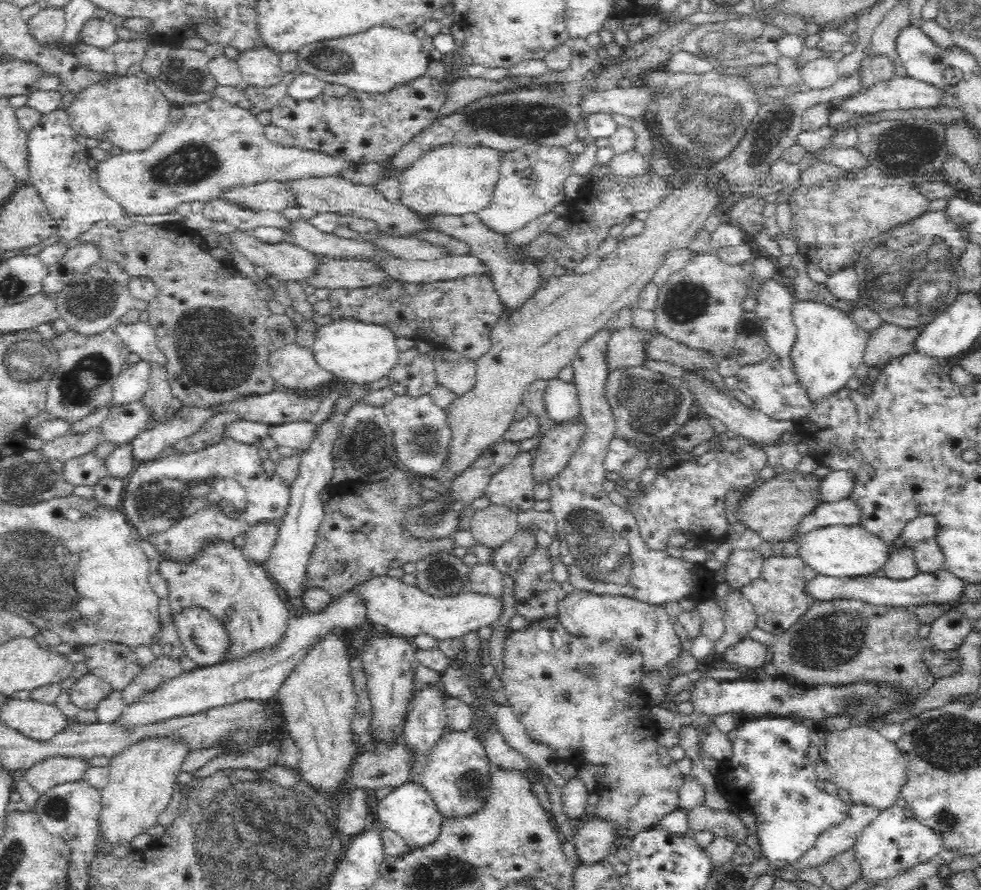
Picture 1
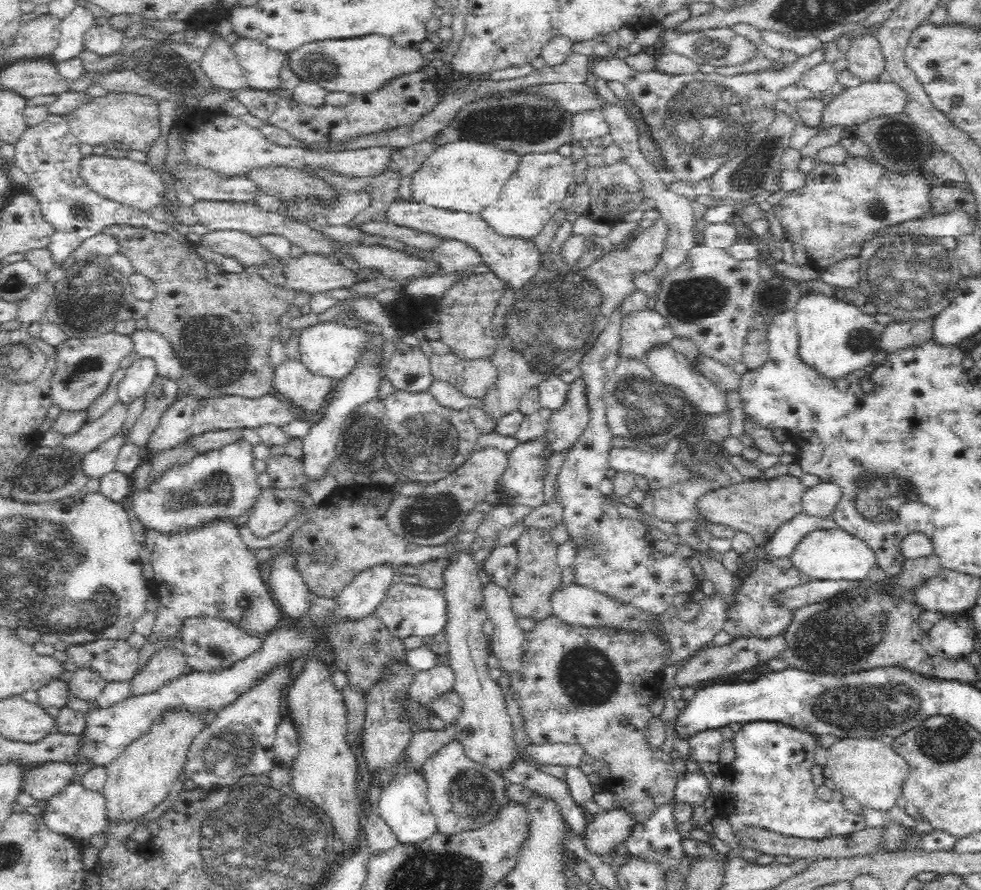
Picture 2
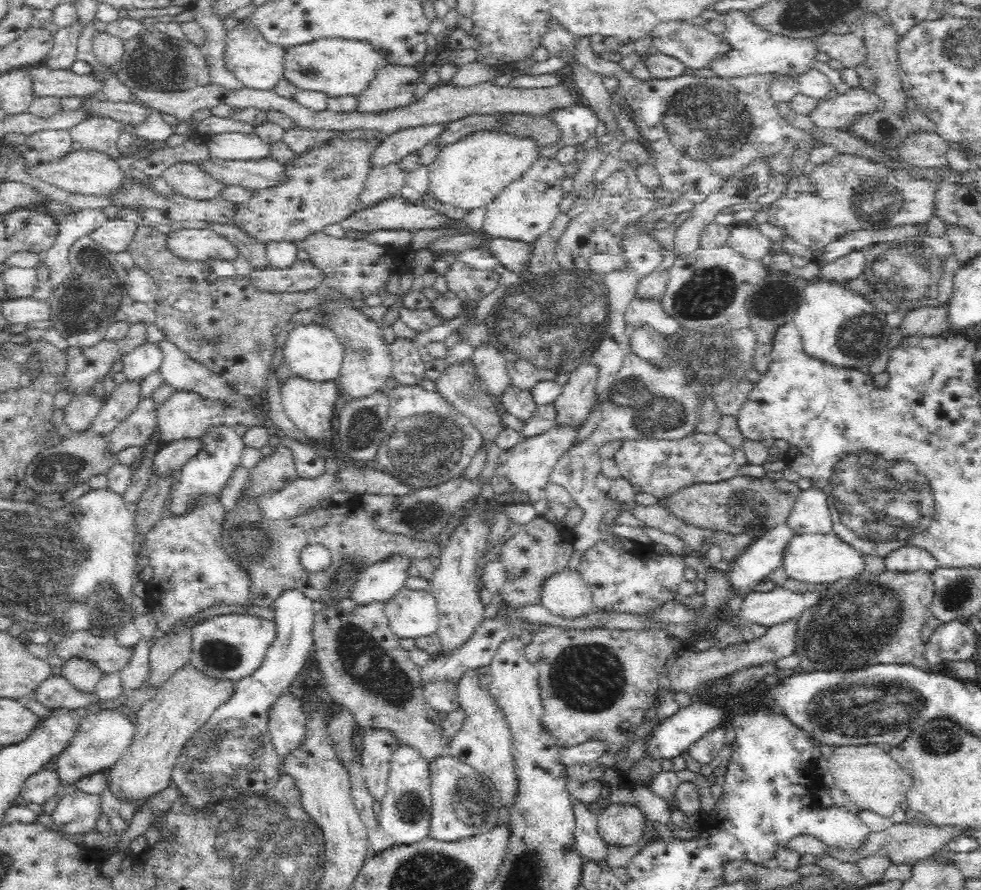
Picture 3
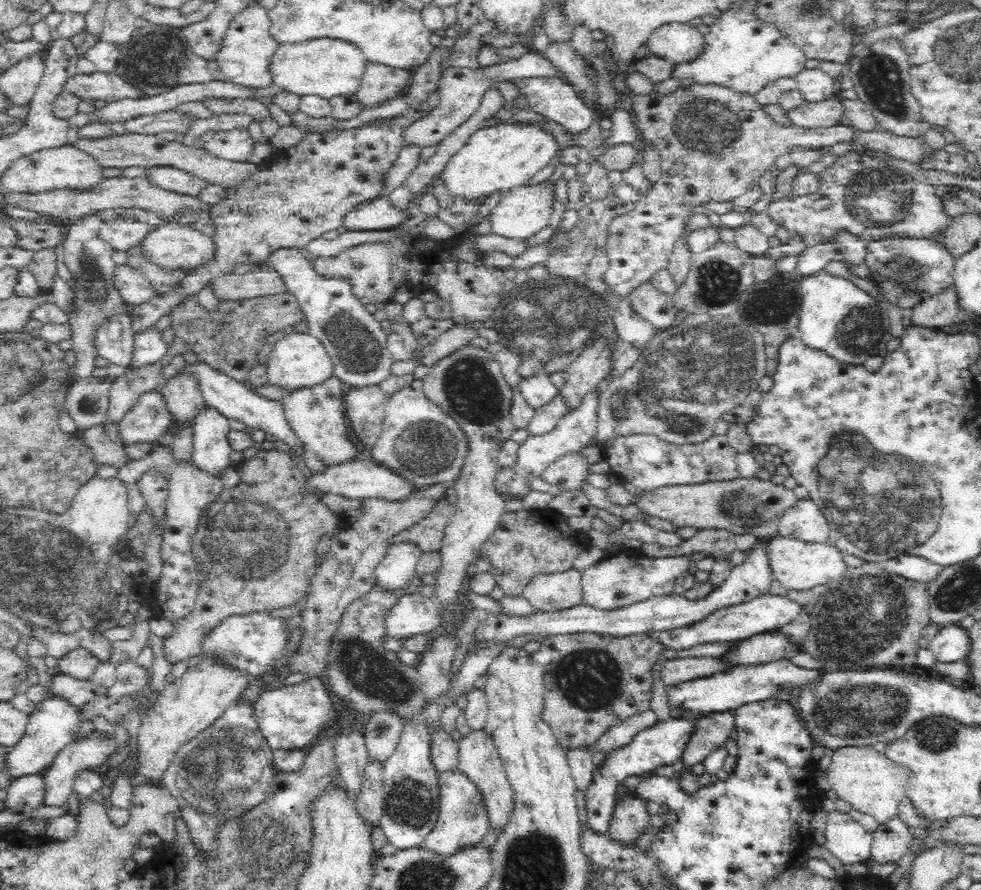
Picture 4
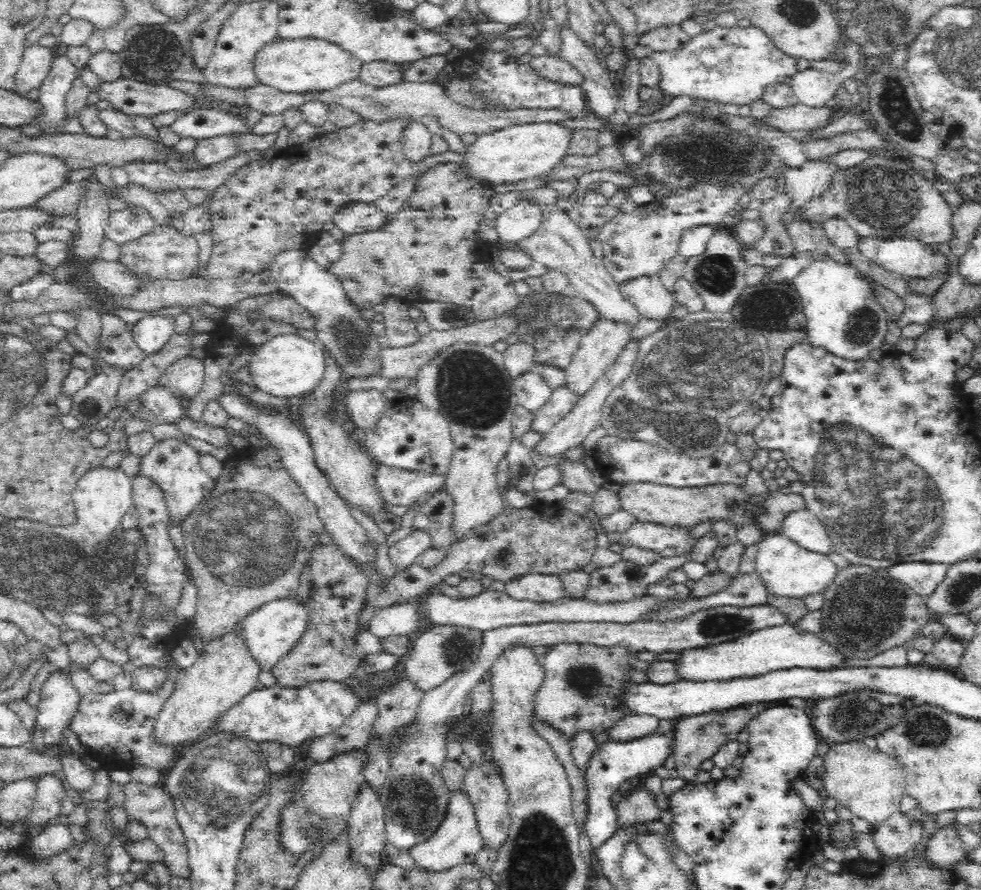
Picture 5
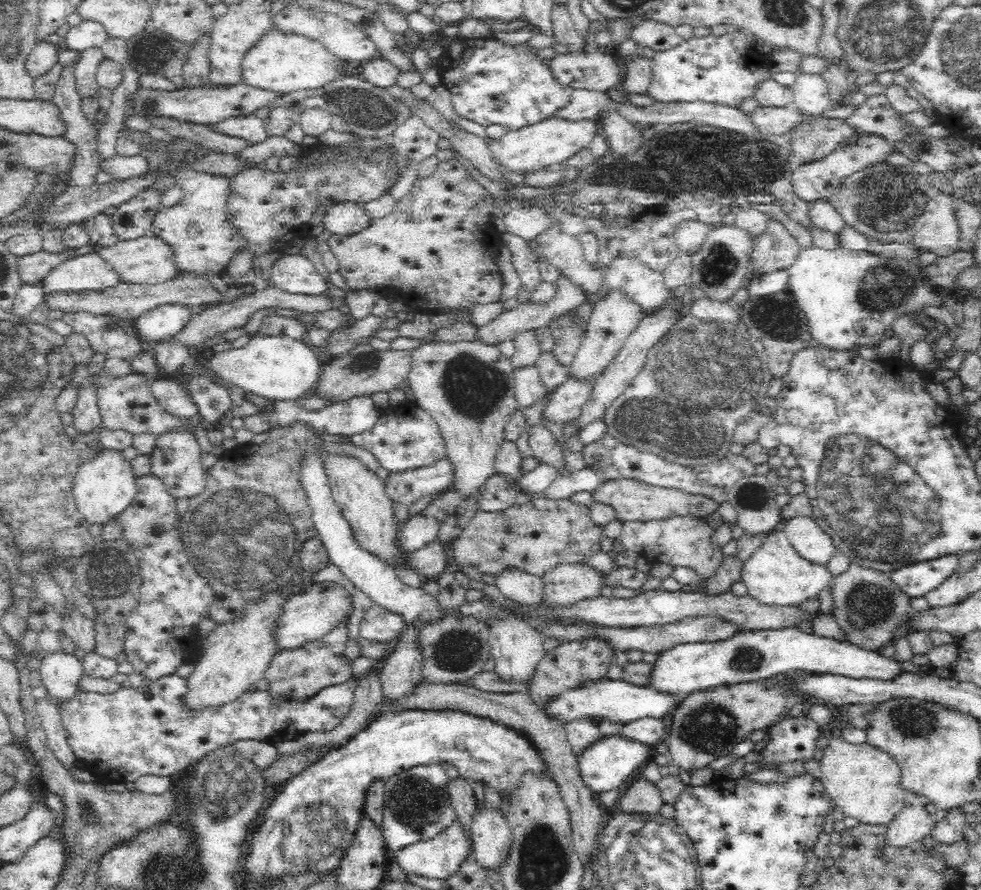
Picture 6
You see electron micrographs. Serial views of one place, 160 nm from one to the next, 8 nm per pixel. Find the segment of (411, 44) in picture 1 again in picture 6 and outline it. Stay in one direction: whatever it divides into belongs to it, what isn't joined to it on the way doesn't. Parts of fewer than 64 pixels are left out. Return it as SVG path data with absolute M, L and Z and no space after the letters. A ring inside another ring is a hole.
M274 26L244 55L242 68L245 82L250 86L283 95L298 89L322 88L333 80L346 77L348 60L336 56L317 40L292 33L282 34Z

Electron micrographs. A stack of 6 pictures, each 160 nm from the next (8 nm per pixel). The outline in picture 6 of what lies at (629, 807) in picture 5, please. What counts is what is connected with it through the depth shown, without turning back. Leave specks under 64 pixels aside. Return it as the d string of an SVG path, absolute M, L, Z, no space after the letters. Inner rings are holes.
M642 778L633 782L623 798L619 798L614 812L618 814L657 814L663 801L654 784Z

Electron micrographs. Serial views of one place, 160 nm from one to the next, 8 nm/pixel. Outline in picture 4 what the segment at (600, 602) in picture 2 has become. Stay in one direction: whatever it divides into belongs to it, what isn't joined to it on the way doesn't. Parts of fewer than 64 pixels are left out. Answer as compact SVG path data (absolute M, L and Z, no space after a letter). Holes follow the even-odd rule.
M572 567L566 572L537 574L531 583L523 588L521 594L535 611L556 612L574 608L583 603L582 573Z

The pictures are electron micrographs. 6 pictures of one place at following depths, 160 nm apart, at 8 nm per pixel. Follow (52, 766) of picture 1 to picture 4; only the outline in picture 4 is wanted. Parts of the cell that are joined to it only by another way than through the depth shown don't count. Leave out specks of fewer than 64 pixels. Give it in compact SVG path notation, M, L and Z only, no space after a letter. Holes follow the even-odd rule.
M43 773L17 778L7 790L4 809L29 817L33 809L38 809L46 800L46 783Z

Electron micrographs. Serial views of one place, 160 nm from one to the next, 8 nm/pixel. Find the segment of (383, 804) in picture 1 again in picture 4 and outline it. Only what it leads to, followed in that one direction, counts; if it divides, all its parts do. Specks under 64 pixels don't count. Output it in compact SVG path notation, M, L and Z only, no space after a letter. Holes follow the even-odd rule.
M414 721L402 729L396 748L383 762L383 767L386 793L383 816L378 824L387 843L398 850L421 846L434 828L439 804L437 771L430 762L428 727L424 721Z

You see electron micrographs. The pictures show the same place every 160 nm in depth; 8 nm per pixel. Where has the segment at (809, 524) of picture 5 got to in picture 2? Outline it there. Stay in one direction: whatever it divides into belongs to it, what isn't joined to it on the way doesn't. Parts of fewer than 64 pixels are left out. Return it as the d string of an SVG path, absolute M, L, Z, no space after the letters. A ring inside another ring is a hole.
M821 481L803 494L804 512L828 516L834 512L842 495L842 487L836 481Z

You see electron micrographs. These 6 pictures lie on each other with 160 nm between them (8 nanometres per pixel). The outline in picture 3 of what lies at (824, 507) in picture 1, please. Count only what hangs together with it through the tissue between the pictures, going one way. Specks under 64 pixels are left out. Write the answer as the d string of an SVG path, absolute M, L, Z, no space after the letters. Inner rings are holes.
M786 522L755 536L753 543L734 560L727 573L731 592L744 590L752 582L758 582L783 566L785 548L797 534L799 532Z

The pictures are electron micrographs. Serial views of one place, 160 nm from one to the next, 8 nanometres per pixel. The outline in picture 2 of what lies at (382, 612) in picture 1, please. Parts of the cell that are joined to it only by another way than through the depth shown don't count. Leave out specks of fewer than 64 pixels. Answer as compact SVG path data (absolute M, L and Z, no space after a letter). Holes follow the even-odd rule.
M395 579L388 584L382 602L376 606L373 615L386 628L398 638L407 636L419 636L420 638L430 638L445 632L445 628L450 624L450 612L448 612L448 603L443 590L432 590L412 583L401 583Z

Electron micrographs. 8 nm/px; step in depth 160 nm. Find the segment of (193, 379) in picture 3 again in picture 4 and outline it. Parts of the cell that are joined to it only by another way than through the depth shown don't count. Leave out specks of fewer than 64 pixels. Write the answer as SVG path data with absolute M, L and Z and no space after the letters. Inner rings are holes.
M196 362L196 364L186 364L178 370L177 375L192 375L193 382L196 382L200 393L203 395L204 401L209 408L212 408L227 419L234 418L243 422L248 429L261 429L266 433L275 435L279 440L293 447L293 450L299 454L297 450L299 438L290 428L290 425L284 419L283 407L278 400L268 400L264 396L258 396L253 388L244 386L237 380L224 375L219 371L213 370L208 364Z

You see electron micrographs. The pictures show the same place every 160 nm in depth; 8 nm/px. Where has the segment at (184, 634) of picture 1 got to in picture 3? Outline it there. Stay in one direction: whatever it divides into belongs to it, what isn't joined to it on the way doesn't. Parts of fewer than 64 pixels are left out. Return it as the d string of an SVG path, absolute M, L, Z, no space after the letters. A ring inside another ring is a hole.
M222 614L192 625L189 632L189 665L208 678L232 681L235 684L250 676L262 664L275 637L275 622L246 614Z

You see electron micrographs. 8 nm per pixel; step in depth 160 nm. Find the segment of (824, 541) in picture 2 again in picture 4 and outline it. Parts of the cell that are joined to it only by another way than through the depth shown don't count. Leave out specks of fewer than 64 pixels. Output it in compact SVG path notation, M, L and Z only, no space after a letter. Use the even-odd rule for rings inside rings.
M786 537L770 538L769 559L773 570L773 578L780 581L786 589L806 590L819 584L827 584L840 578L848 567L842 552L836 545L829 542L806 542Z

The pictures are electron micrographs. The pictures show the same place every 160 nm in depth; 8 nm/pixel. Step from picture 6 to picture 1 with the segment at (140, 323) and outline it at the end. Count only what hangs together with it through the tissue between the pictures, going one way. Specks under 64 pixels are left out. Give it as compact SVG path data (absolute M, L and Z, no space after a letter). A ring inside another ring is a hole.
M146 361L138 362L123 370L113 387L113 405L124 405L143 399L148 389L150 372Z

